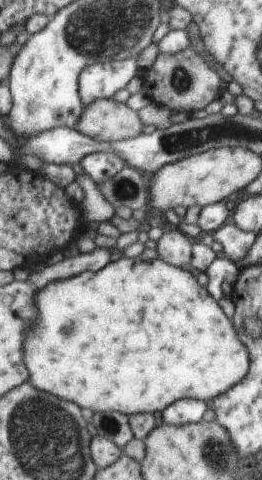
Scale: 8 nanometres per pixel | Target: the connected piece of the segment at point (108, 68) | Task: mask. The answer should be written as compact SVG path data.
M135 57L86 66L79 78L79 94L83 107L93 101L111 99L115 92L126 88L135 72L137 72Z

